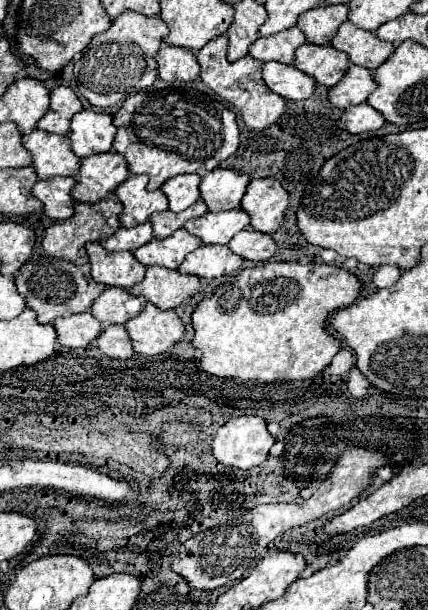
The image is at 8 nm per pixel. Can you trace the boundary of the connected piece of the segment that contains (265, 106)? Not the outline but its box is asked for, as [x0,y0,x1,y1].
[197,34,287,132]

